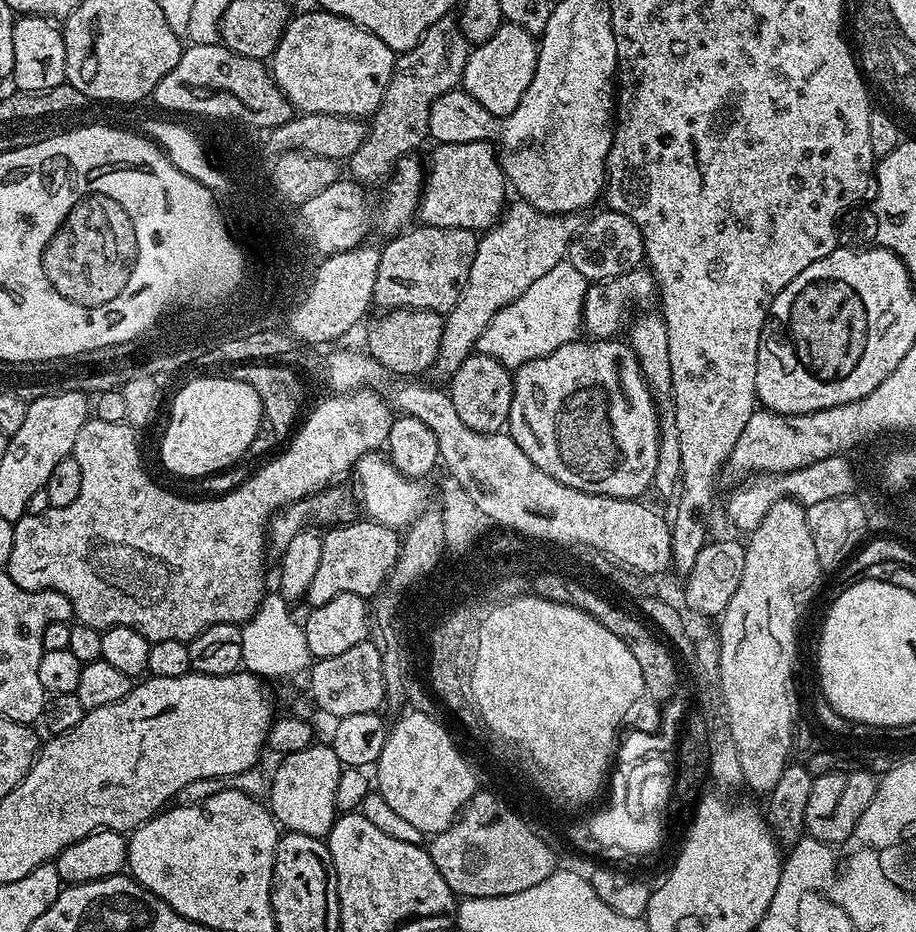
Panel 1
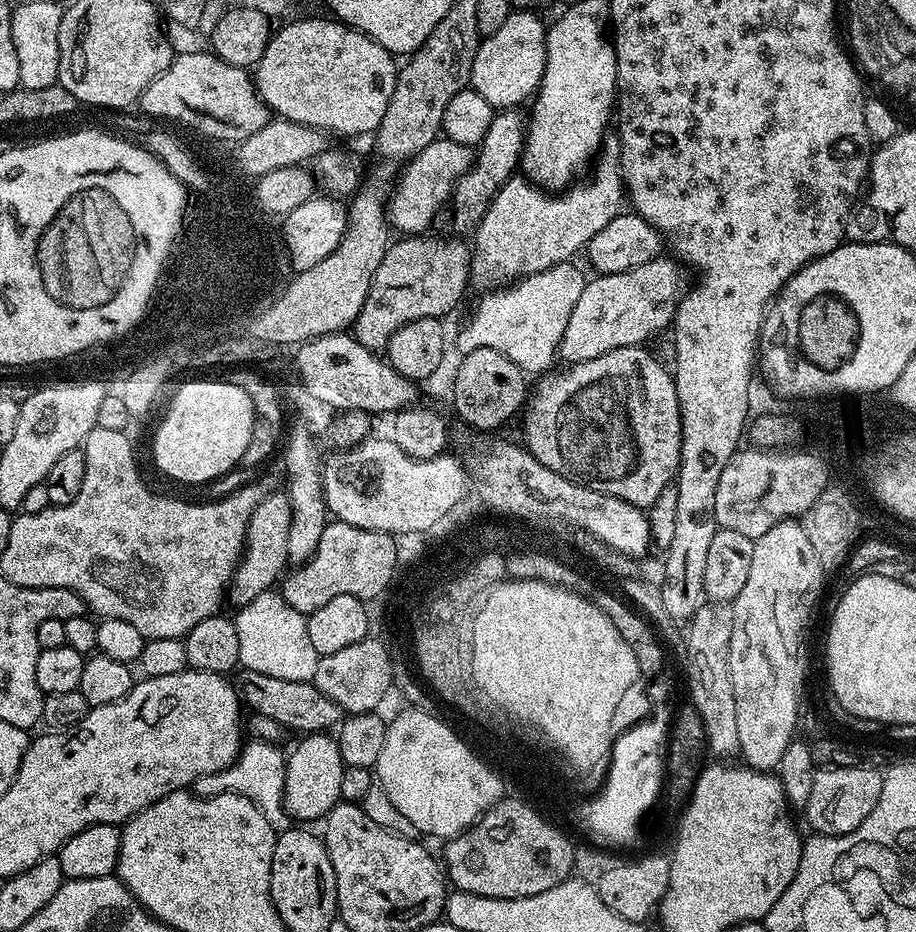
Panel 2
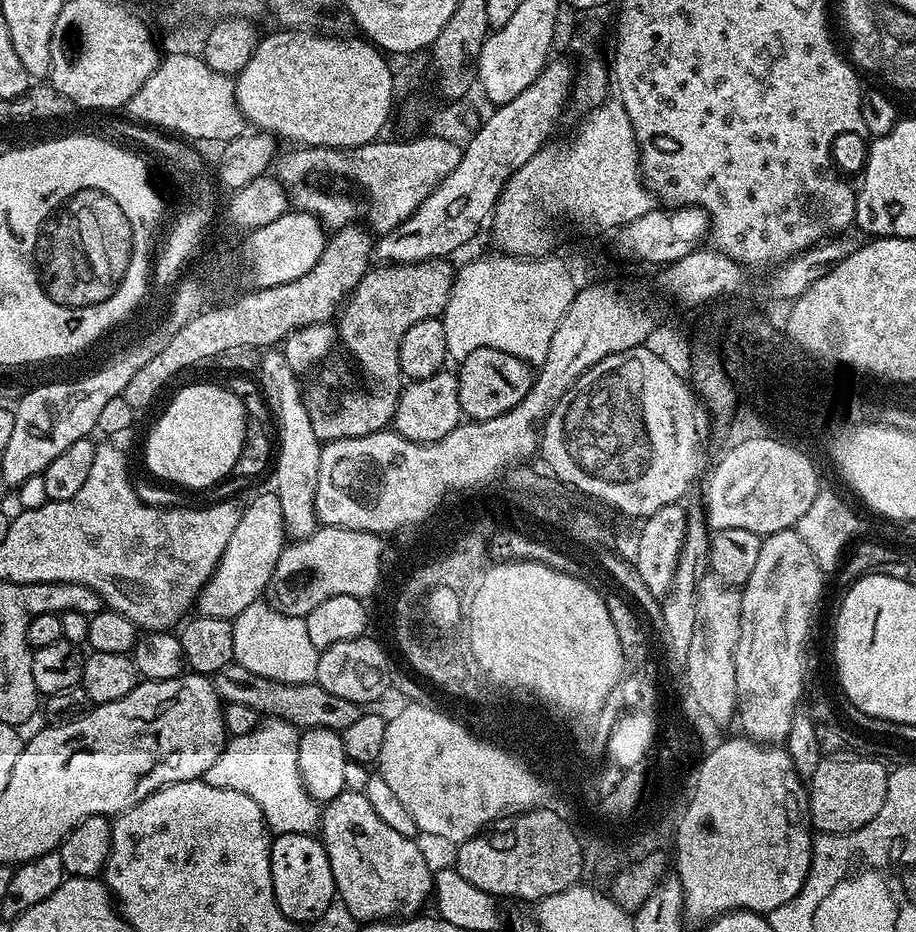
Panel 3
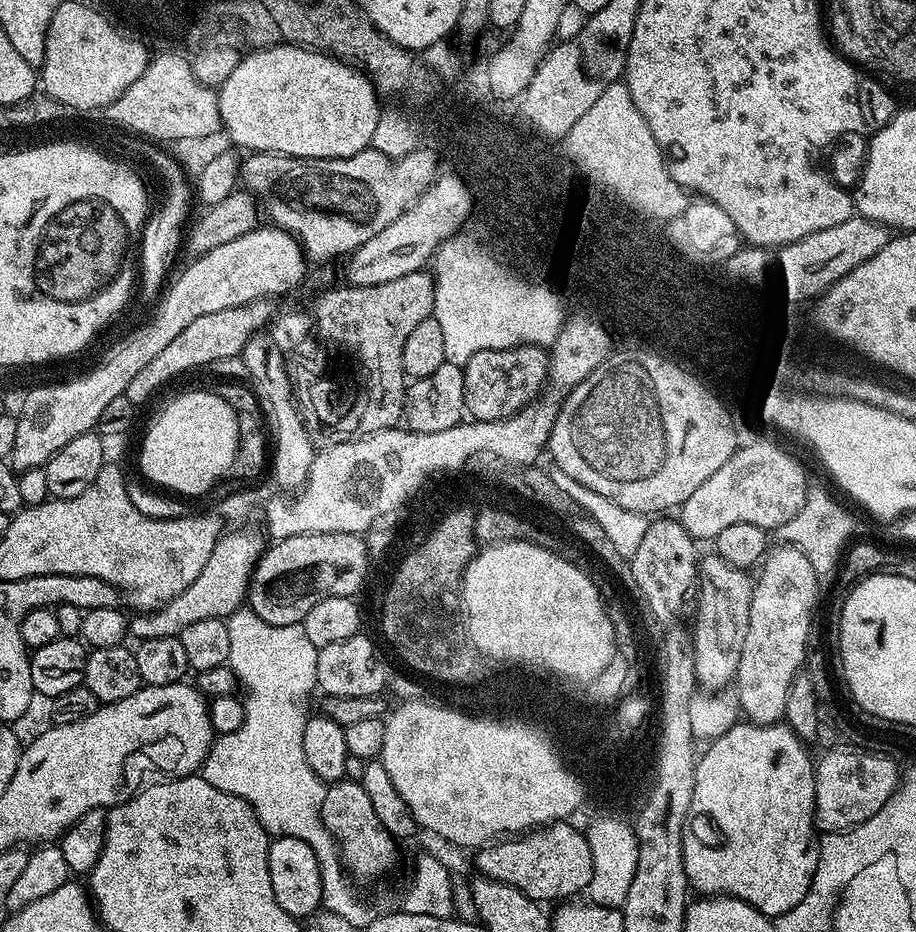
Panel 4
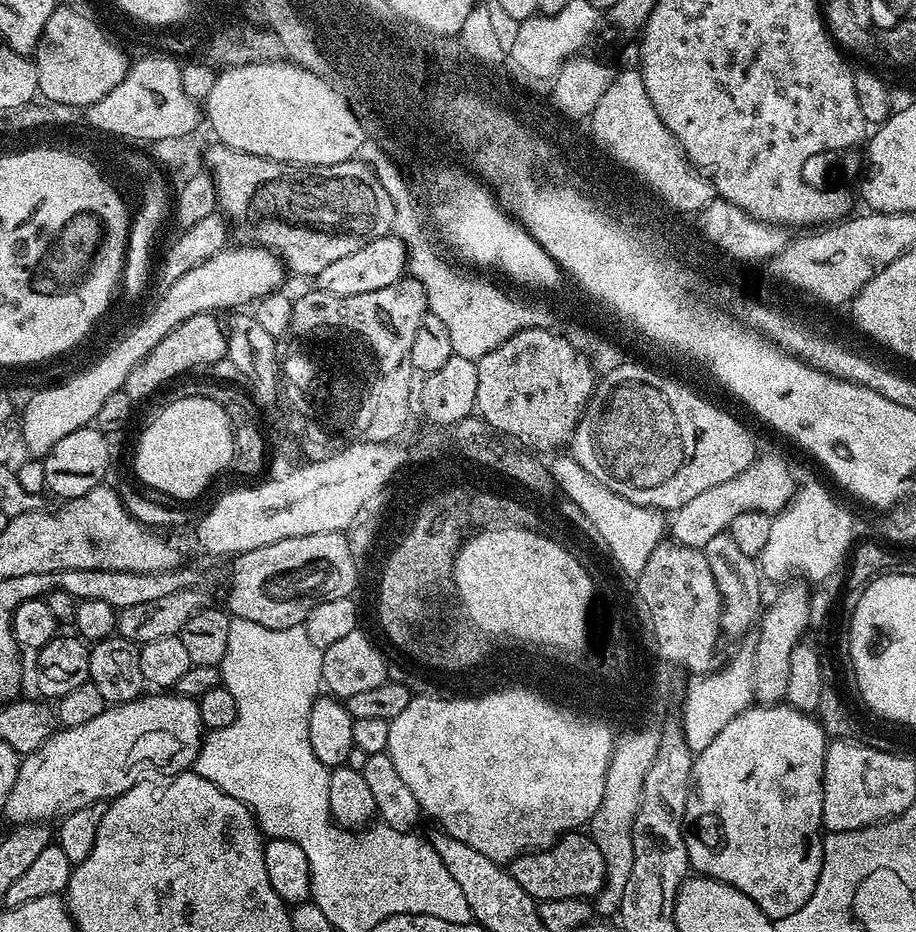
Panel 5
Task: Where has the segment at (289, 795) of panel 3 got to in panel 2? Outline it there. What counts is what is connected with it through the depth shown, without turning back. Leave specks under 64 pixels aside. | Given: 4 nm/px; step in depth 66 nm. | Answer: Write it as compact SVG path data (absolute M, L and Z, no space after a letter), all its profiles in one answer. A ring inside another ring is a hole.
M252 740L241 747L240 755L231 768L224 768L221 772L215 772L209 776L198 778L194 785L195 795L217 796L223 792L236 792L248 800L253 800L262 810L262 814L272 823L277 830L289 827L290 817L284 810L284 765L285 753L279 752L280 748L275 744L267 744L265 741Z

